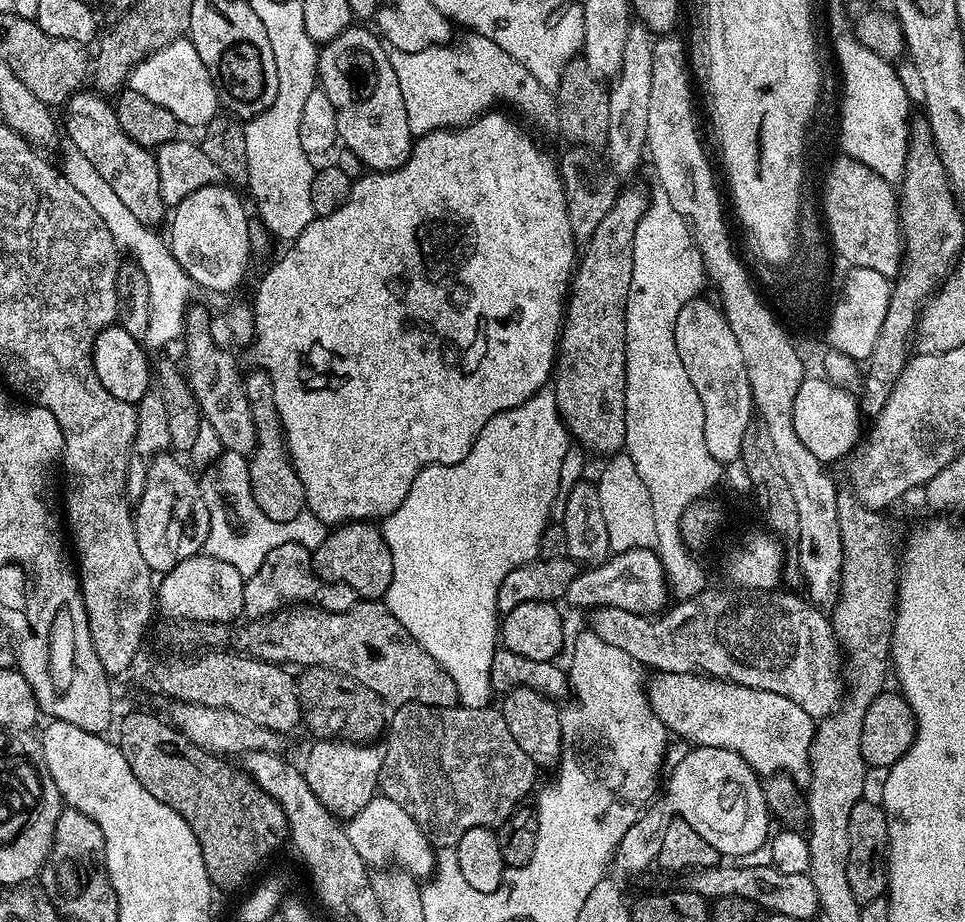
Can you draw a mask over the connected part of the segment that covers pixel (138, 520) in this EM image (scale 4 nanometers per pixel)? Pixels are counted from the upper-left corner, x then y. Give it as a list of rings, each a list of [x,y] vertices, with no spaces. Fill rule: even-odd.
[[[173,453],[158,454],[149,466],[144,490],[134,506],[135,537],[138,548],[153,573],[163,574],[178,562],[199,555],[208,538],[210,516],[200,483]]]

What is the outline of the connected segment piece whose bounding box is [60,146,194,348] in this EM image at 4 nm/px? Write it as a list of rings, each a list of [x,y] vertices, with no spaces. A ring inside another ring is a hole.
[[[67,147],[66,152],[62,156],[62,162],[60,162],[61,175],[70,182],[70,186],[74,187],[74,190],[78,191],[78,194],[82,195],[82,198],[86,199],[94,209],[94,214],[98,215],[98,218],[102,218],[102,222],[105,223],[106,228],[109,230],[111,237],[114,238],[117,249],[121,253],[128,253],[132,258],[133,263],[142,271],[146,282],[148,282],[149,290],[149,324],[147,326],[147,334],[145,341],[149,347],[154,346],[156,348],[160,346],[166,346],[172,343],[174,340],[179,341],[184,332],[184,320],[186,318],[186,311],[190,307],[190,296],[194,291],[194,285],[189,276],[182,270],[180,264],[174,258],[172,249],[169,243],[162,237],[158,236],[156,230],[151,226],[138,221],[133,213],[122,201],[120,201],[118,194],[111,189],[109,182],[104,178],[100,171],[95,170],[91,165],[90,160],[86,158],[81,151],[77,148]]]

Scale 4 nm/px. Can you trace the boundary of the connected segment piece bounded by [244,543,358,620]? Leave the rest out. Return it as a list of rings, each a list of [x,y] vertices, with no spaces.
[[[289,543],[270,551],[257,572],[245,579],[244,616],[248,620],[261,620],[263,616],[270,616],[273,612],[278,612],[285,606],[295,605],[297,602],[322,605],[327,612],[350,610],[350,606],[357,604],[358,597],[354,590],[350,590],[350,586],[321,583],[315,575],[310,574],[309,564],[310,552],[295,544]]]

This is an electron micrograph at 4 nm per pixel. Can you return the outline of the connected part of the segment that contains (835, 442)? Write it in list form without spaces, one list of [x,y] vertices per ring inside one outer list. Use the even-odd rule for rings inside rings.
[[[805,378],[798,388],[797,398],[794,400],[794,429],[798,438],[805,443],[806,449],[823,462],[843,461],[853,451],[852,446],[860,436],[862,413],[857,397],[852,397],[851,394],[847,387],[832,384],[827,378]]]

